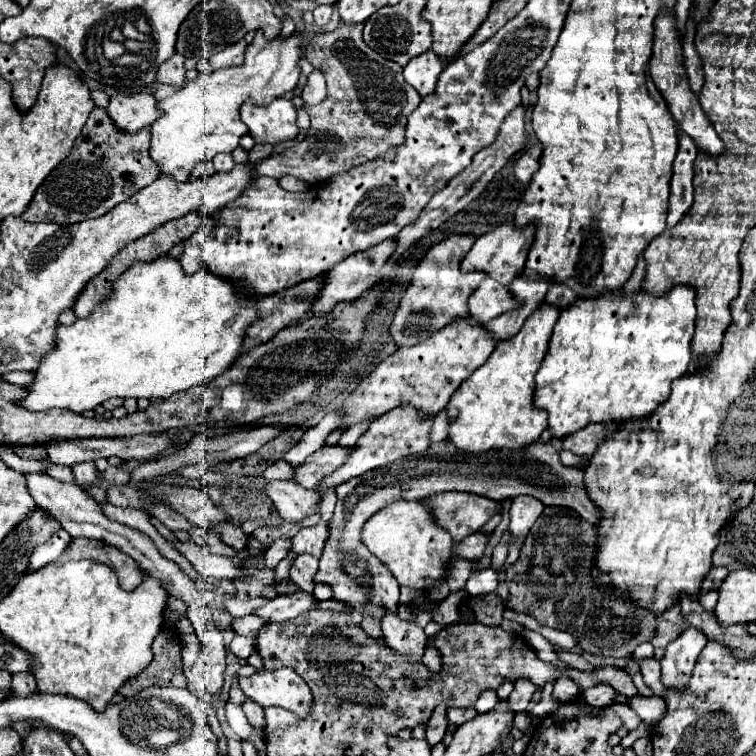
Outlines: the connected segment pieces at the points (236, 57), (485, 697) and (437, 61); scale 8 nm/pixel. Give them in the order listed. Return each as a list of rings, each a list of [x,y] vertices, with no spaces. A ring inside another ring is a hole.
[[[239,40],[237,44],[231,44],[229,48],[221,50],[221,52],[215,54],[215,56],[211,56],[211,66],[213,66],[213,70],[219,70],[219,68],[231,68],[231,66],[243,64],[245,48],[247,48],[247,42],[245,42],[245,40]]]
[[[485,692],[485,694],[481,694],[481,698],[477,700],[475,710],[477,710],[477,712],[487,712],[487,710],[493,710],[495,704],[497,704],[497,694],[495,694],[495,692]]]
[[[429,50],[411,60],[403,68],[403,76],[419,92],[419,96],[429,96],[437,88],[437,78],[441,70],[443,70],[441,58],[433,50]]]

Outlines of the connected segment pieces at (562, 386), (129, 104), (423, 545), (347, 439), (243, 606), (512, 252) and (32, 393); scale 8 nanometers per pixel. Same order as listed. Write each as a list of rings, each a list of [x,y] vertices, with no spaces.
[[[675,286],[671,288],[665,296],[651,296],[647,292],[637,292],[635,296],[625,296],[621,292],[605,292],[599,298],[593,300],[577,300],[575,304],[571,304],[569,308],[561,310],[561,316],[555,324],[551,342],[549,342],[549,350],[543,358],[541,368],[537,370],[535,376],[535,396],[533,396],[533,406],[547,410],[549,416],[549,432],[553,438],[563,440],[565,436],[585,428],[591,422],[625,422],[625,420],[635,420],[635,418],[643,418],[643,416],[651,416],[657,406],[661,406],[669,394],[671,394],[671,382],[675,378],[679,378],[681,374],[689,372],[689,364],[691,364],[691,340],[693,340],[693,328],[695,328],[695,290],[693,288],[685,288],[685,286]]]
[[[115,94],[105,108],[113,124],[121,128],[121,132],[139,132],[145,126],[151,126],[161,112],[157,110],[157,100],[151,94]]]
[[[409,500],[393,502],[373,514],[361,530],[361,542],[389,568],[399,586],[409,586],[415,590],[427,590],[437,578],[443,578],[451,560],[453,544],[449,532],[433,522],[429,508],[423,502]]]
[[[363,422],[363,424],[357,424],[357,426],[353,426],[353,428],[349,428],[347,432],[343,432],[341,434],[341,438],[339,438],[339,446],[341,448],[353,448],[353,444],[357,442],[357,438],[367,430],[367,426],[369,426],[371,422]]]
[[[228,597],[225,600],[225,608],[234,617],[239,618],[253,612],[253,610],[263,606],[267,602],[262,597],[257,597],[248,601],[241,601],[235,597]]]
[[[513,222],[501,224],[497,228],[493,228],[491,232],[479,236],[473,244],[473,248],[469,250],[469,254],[465,256],[465,260],[461,262],[461,268],[465,272],[485,272],[489,274],[493,280],[497,280],[499,284],[509,286],[509,280],[513,280],[513,276],[517,276],[517,272],[523,272],[525,266],[525,256],[529,252],[533,244],[533,226],[527,228],[517,228]]]
[[[161,256],[153,262],[135,262],[127,272],[123,272],[121,278],[117,278],[113,282],[113,292],[101,302],[97,304],[97,308],[93,308],[91,316],[89,318],[77,318],[71,326],[65,326],[65,324],[57,324],[55,328],[55,346],[53,350],[49,350],[43,358],[41,358],[41,364],[37,370],[33,370],[33,382],[29,386],[25,386],[27,390],[27,396],[17,400],[17,404],[21,404],[23,408],[27,410],[51,410],[51,408],[67,408],[71,412],[85,412],[85,410],[93,410],[95,406],[103,404],[105,400],[109,398],[169,398],[171,394],[175,392],[183,392],[183,390],[189,390],[201,382],[209,382],[211,378],[223,374],[231,364],[233,360],[237,358],[237,354],[243,350],[243,338],[245,338],[245,328],[257,318],[257,304],[249,304],[245,308],[241,308],[241,304],[237,302],[237,292],[233,290],[235,286],[221,278],[221,276],[215,276],[211,272],[207,272],[205,268],[201,268],[197,274],[193,276],[185,276],[179,260],[175,258],[169,258],[169,256]]]

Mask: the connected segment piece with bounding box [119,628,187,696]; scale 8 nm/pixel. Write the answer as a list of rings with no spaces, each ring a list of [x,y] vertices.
[[[163,628],[155,638],[155,660],[135,678],[127,680],[119,694],[135,696],[147,686],[175,686],[187,688],[187,680],[181,670],[181,642],[177,632]]]

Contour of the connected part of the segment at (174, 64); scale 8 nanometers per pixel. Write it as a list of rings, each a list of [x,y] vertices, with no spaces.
[[[175,54],[165,64],[161,64],[159,72],[157,72],[157,82],[167,84],[167,86],[175,86],[175,88],[185,86],[185,68],[183,68],[183,62],[185,62],[185,58],[181,54]]]

